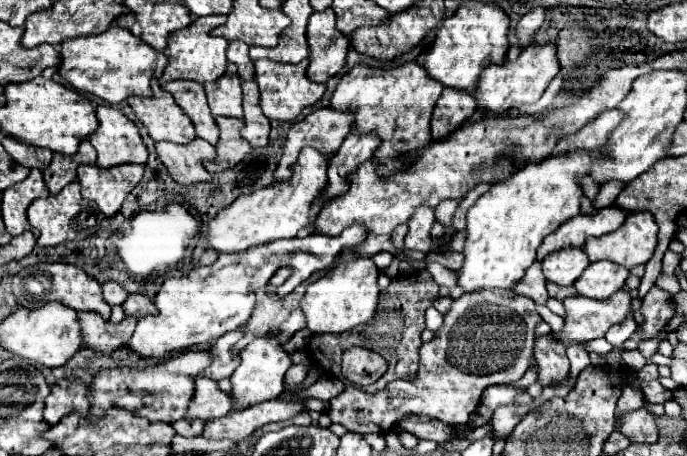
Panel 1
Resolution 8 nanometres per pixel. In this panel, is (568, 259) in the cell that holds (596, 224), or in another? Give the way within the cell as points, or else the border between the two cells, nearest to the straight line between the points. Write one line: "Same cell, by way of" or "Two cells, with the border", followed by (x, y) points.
Two cells, with the border (541, 263), (544, 261), (544, 258), (547, 258), (550, 254), (553, 254), (554, 252), (567, 249), (583, 249)

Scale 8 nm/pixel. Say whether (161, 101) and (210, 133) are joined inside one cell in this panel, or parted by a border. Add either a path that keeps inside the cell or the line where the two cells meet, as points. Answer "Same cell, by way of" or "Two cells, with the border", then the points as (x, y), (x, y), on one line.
Two cells, with the border (160, 83), (161, 87), (174, 97), (176, 104), (184, 111), (184, 114), (188, 115), (188, 118), (194, 125), (197, 137)

